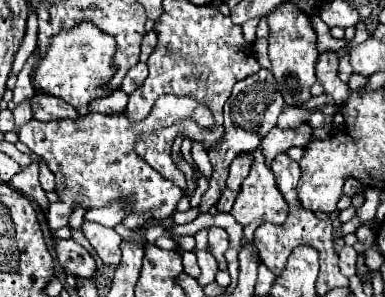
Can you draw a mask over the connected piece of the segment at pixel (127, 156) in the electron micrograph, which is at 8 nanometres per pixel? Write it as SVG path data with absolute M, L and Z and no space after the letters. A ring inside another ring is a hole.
M163 95L155 101L149 117L133 125L127 121L123 113L115 115L103 115L103 113L89 113L81 119L65 119L65 121L51 121L41 123L37 119L31 119L27 125L19 129L19 141L25 143L35 155L39 155L49 169L55 175L57 181L57 195L59 201L49 205L47 223L49 227L61 229L69 223L69 217L73 209L83 207L107 207L115 201L127 203L127 213L151 213L155 221L165 221L173 217L177 211L177 203L183 197L183 191L161 177L153 167L149 167L135 151L135 135L137 131L153 131L161 127L173 125L177 119L193 117L199 127L213 127L213 117L209 109L201 103L197 103L191 97L177 97L177 95Z

